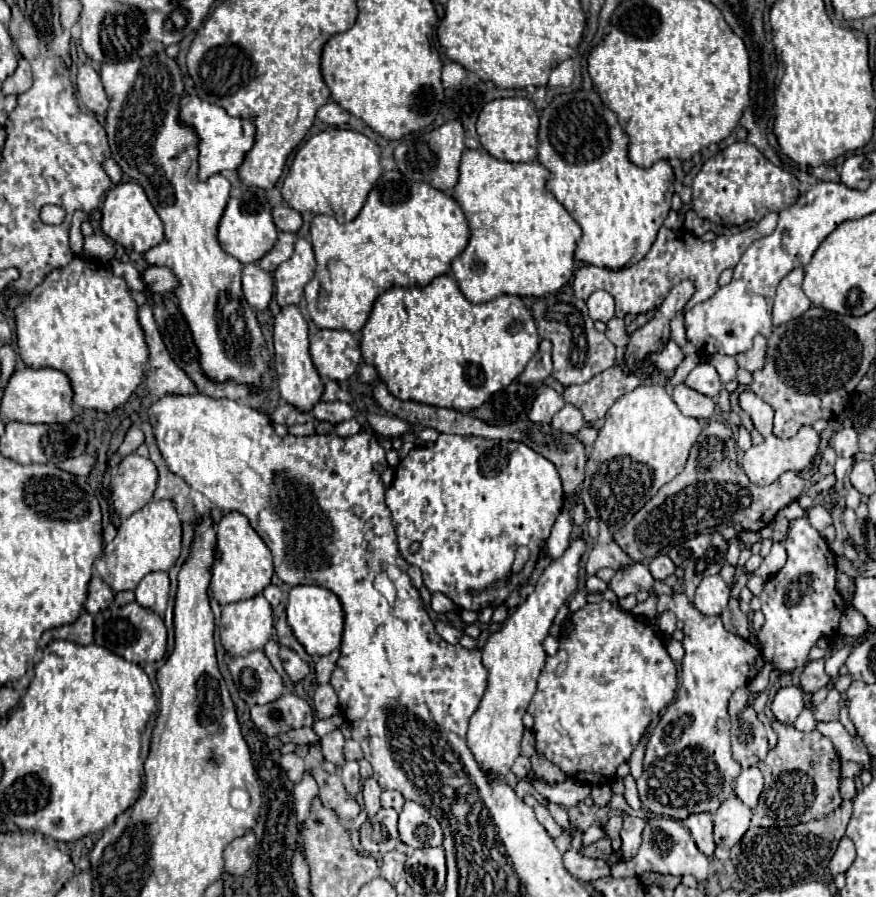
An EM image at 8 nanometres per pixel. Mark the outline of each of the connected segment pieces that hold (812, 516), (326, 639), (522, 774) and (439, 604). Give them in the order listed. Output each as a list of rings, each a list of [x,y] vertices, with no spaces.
[[[816,506],[819,506],[820,508],[818,509],[823,510],[823,512],[814,512],[814,508],[811,508],[809,512],[807,512],[806,518],[808,518],[808,522],[810,522],[816,530],[820,530],[820,532],[822,532],[826,526],[830,526],[830,524],[832,524],[832,518],[830,518],[830,512],[828,512],[824,506]]]
[[[294,586],[290,590],[286,614],[292,632],[310,656],[324,656],[340,646],[344,630],[344,610],[340,598],[334,592],[320,586]]]
[[[517,758],[512,766],[511,771],[518,778],[525,778],[531,771],[531,761],[529,758]]]
[[[432,594],[432,610],[434,612],[438,612],[438,614],[446,614],[446,612],[450,612],[450,610],[456,610],[456,606],[454,606],[454,602],[450,602],[450,598],[448,596],[444,596],[444,594]]]

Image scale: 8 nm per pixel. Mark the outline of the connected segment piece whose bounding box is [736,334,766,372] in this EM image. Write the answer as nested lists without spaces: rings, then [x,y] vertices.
[[[756,336],[754,338],[754,346],[748,352],[742,352],[736,356],[736,362],[740,368],[746,368],[748,372],[760,370],[764,366],[764,356],[766,356],[766,338],[764,336]]]

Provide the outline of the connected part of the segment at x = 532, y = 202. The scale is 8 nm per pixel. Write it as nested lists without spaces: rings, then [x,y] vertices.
[[[484,148],[466,150],[460,162],[460,176],[454,186],[454,200],[462,206],[468,224],[470,224],[470,240],[464,252],[452,262],[452,276],[456,278],[462,294],[478,304],[490,302],[502,294],[512,296],[534,296],[540,298],[544,294],[560,290],[574,272],[574,250],[582,236],[578,222],[566,212],[566,208],[554,198],[554,194],[546,188],[550,172],[538,162],[504,162],[490,156]]]

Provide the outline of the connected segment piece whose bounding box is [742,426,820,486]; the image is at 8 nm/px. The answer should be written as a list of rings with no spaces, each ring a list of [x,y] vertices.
[[[802,426],[800,432],[788,440],[780,440],[776,436],[768,436],[762,444],[758,446],[750,446],[742,458],[742,468],[748,474],[748,478],[758,484],[758,486],[768,486],[774,480],[780,478],[782,472],[802,472],[804,468],[808,468],[814,460],[814,454],[818,452],[818,444],[820,444],[820,436],[816,434],[816,430],[812,426]]]

